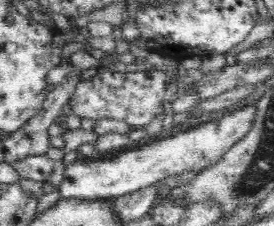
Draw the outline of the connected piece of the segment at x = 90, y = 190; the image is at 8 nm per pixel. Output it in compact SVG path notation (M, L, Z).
M247 104L239 110L224 112L217 120L203 122L196 128L176 135L155 139L141 148L121 151L111 159L75 160L65 167L63 181L57 187L58 199L110 202L122 195L156 185L165 177L187 170L199 171L214 164L232 145L243 139L253 125L256 104Z

